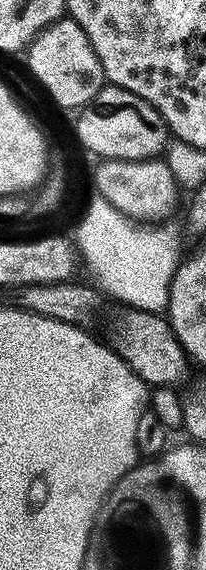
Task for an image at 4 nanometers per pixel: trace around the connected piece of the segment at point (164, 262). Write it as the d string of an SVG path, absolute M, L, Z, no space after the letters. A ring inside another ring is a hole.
M100 197L80 221L73 243L100 292L134 309L163 311L170 306L171 281L181 261L178 231L132 220Z

